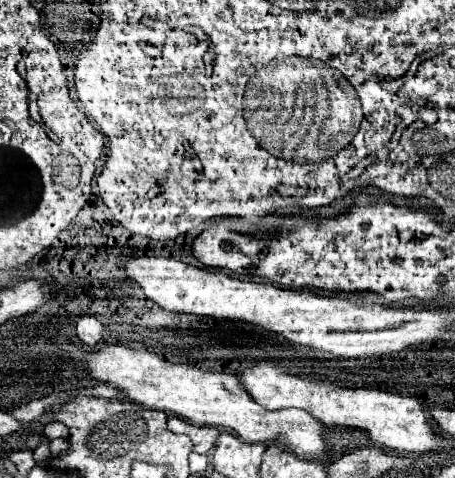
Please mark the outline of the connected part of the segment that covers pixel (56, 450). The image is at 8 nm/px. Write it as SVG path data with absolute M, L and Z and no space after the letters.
M55 438L55 440L51 440L51 456L61 456L61 454L67 454L69 450L71 450L69 438Z

